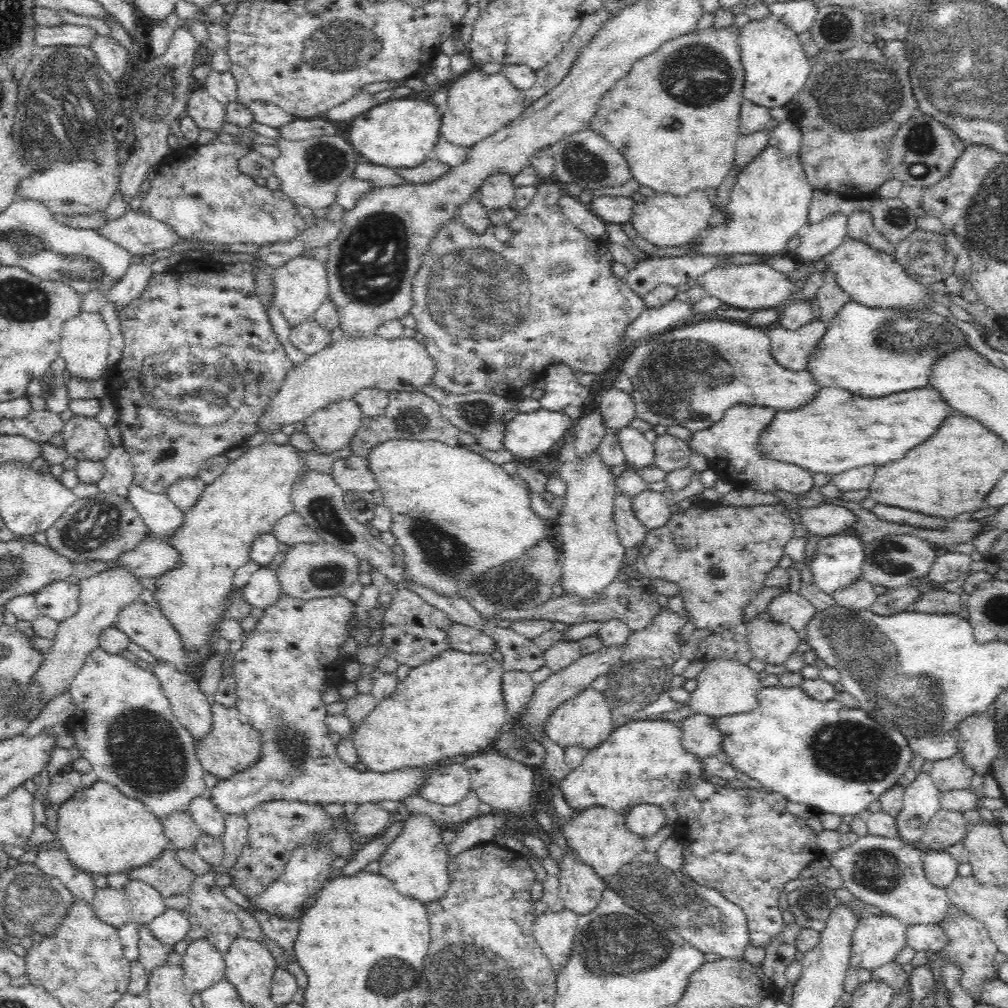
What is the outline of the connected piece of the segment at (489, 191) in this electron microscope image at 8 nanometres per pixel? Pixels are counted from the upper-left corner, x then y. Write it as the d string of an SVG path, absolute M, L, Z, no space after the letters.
M492 174L490 177L476 194L476 198L489 213L509 207L516 191L514 178L509 174Z

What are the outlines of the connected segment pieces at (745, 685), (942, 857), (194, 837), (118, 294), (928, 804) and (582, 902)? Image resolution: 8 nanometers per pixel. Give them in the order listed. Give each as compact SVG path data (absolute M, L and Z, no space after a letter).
M730 659L711 661L705 664L702 672L697 676L697 687L692 693L688 704L693 713L702 713L713 716L730 716L742 712L752 712L758 706L756 694L762 688L758 673L747 665Z
M923 850L921 860L927 880L938 888L946 889L958 878L959 863L946 850Z
M174 812L162 820L165 835L176 849L195 848L202 831L189 812Z
M150 254L141 255L141 262L132 263L126 270L126 274L118 280L118 284L105 293L106 300L113 302L116 312L130 304L132 300L136 300L136 297L144 292L150 276L154 273L150 269L152 263Z
M917 772L915 779L905 788L902 812L896 816L898 834L912 847L921 847L921 838L927 824L941 809L939 790L930 773Z
M571 848L568 854L564 853L558 866L561 869L559 896L564 907L579 916L593 912L601 902L609 881L600 878L592 866L578 861Z

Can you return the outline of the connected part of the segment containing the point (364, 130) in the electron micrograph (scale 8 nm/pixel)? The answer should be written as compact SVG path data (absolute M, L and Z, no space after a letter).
M412 98L386 100L357 116L350 127L349 143L358 152L359 158L388 168L414 168L430 158L435 146L440 141L442 113L430 100Z

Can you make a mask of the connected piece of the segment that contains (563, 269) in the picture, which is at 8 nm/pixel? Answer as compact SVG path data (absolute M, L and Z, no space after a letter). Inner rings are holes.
M542 182L538 184L538 192L532 198L528 208L520 210L516 218L506 225L494 226L490 224L482 234L474 234L471 228L466 228L458 214L448 224L444 224L430 246L424 252L422 266L418 274L412 280L412 293L414 293L414 306L410 313L417 320L416 330L424 336L424 347L430 356L436 361L436 372L433 383L436 387L444 389L450 395L468 395L472 392L486 392L498 394L508 400L520 393L521 389L544 379L546 370L550 364L567 364L572 370L603 373L612 360L618 356L621 336L626 327L645 308L643 301L635 298L634 292L627 286L625 281L619 280L612 273L613 256L606 247L606 242L598 241L584 234L575 224L561 211L559 198L564 195L561 186ZM462 250L490 250L500 254L506 264L520 266L520 270L526 274L528 280L528 312L524 314L524 320L514 326L514 330L508 330L496 340L484 338L484 340L472 340L472 338L458 338L446 332L446 328L440 326L440 322L434 322L432 314L428 310L428 278L432 274L432 266L436 260L448 254L460 254Z

